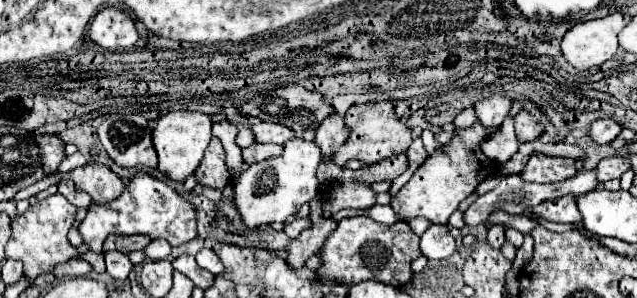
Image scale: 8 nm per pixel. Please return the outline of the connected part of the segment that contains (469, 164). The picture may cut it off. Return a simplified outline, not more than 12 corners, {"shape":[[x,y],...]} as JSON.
{"shape":[[455,127],[391,199],[403,219],[445,225],[499,163],[499,127]]}

